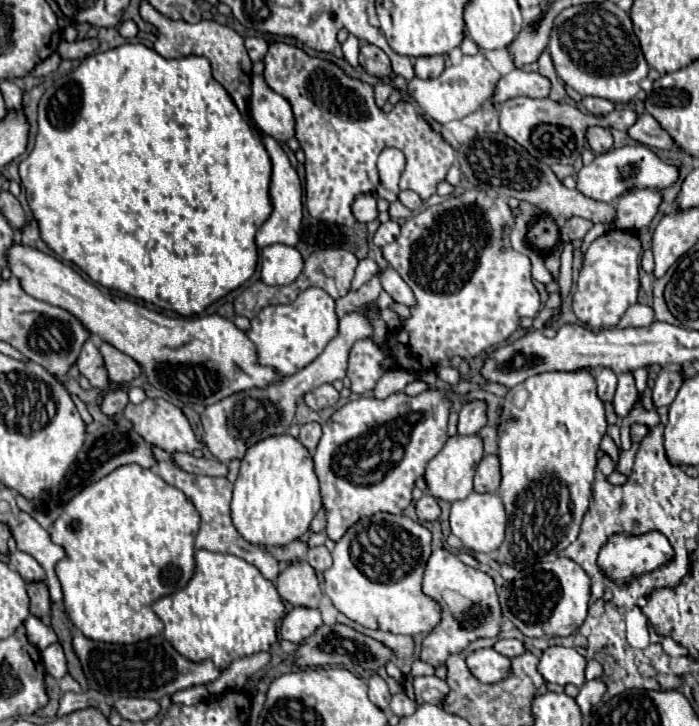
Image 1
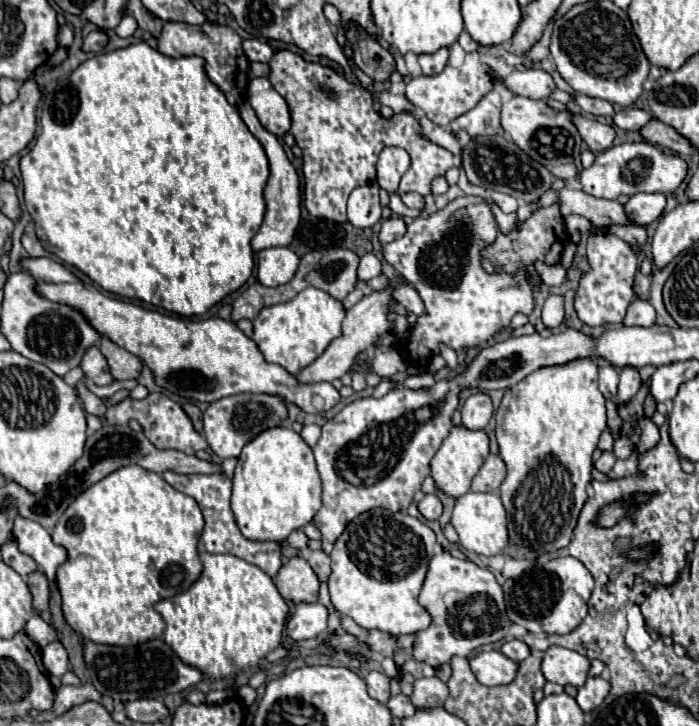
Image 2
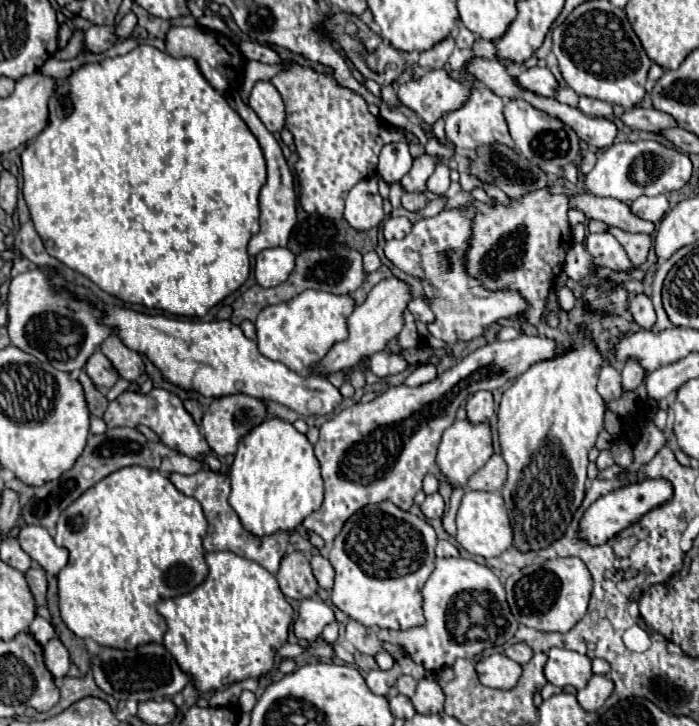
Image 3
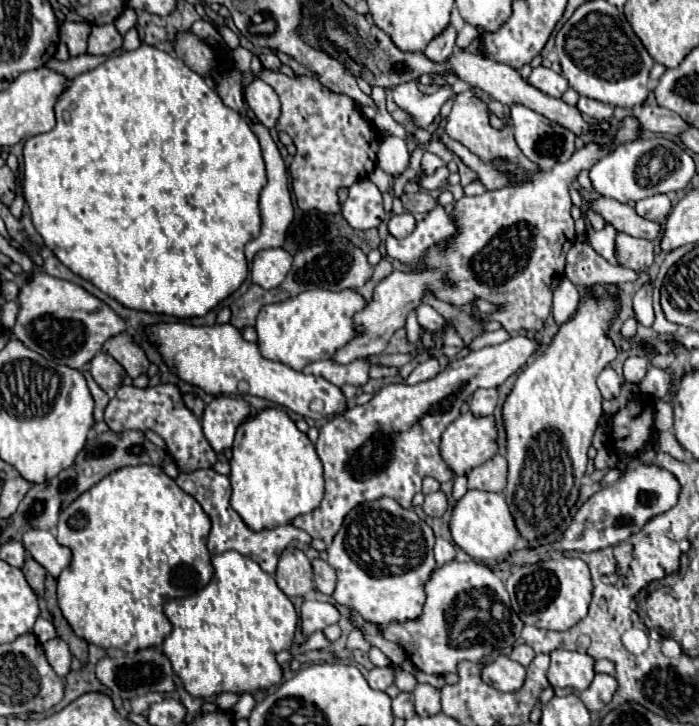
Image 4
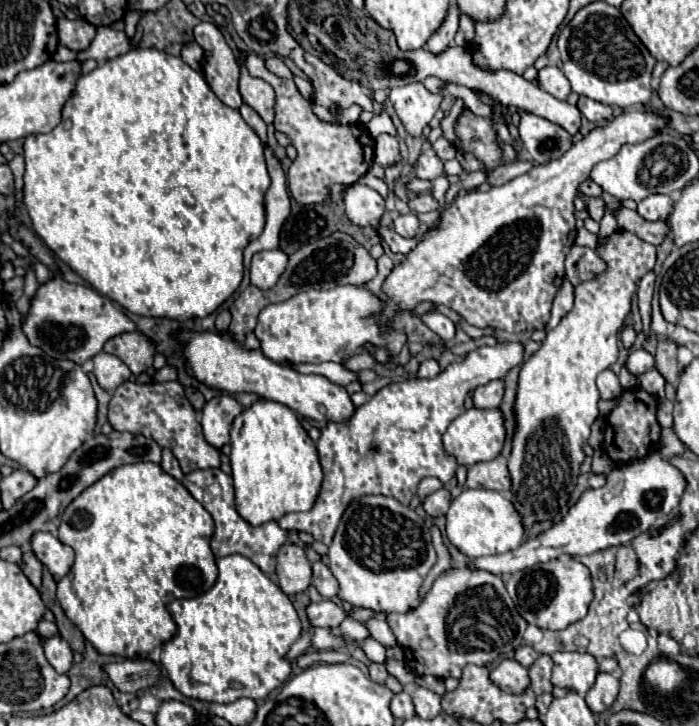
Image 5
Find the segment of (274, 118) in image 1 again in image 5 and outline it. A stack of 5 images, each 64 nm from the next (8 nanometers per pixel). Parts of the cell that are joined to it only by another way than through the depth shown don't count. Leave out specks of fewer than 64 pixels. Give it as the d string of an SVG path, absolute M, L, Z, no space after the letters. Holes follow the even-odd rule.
M246 68L240 70L240 80L238 80L238 90L250 108L254 108L266 124L272 124L274 120L274 92L272 86L260 78L254 78L248 74Z

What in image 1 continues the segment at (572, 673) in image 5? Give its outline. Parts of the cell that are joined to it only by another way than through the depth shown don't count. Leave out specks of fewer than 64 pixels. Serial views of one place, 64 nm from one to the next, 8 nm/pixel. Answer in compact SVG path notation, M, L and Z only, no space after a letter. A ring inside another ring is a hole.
M550 646L548 650L544 650L538 664L538 672L544 676L546 682L556 682L560 686L574 684L578 688L586 682L584 668L586 658L574 648L564 646Z

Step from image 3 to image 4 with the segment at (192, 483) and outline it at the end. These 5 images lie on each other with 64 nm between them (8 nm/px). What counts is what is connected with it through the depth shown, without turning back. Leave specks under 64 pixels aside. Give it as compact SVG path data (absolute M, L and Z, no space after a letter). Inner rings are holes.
M212 468L206 470L196 470L190 474L180 474L176 478L176 484L190 496L194 496L200 506L204 508L204 512L210 516L212 520L212 530L208 536L208 550L210 554L220 554L220 552L228 552L228 550L236 550L248 558L252 558L256 564L260 564L260 568L268 574L274 574L276 570L276 562L280 556L280 550L284 550L292 540L297 539L303 544L310 544L312 538L300 528L294 528L290 524L280 526L280 528L266 528L264 532L252 532L252 528L248 528L244 524L244 520L240 520L240 516L236 514L236 510L230 506L230 496L232 496L232 488L230 488L230 478L218 474Z

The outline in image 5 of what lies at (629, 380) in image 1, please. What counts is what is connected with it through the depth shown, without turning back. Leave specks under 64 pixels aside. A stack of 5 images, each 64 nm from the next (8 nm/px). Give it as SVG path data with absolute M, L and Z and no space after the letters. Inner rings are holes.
M640 348L640 350L634 350L634 352L628 356L626 366L628 366L628 370L630 370L634 376L640 376L640 374L652 370L652 368L656 366L656 360L654 360L654 356L652 356L648 350Z

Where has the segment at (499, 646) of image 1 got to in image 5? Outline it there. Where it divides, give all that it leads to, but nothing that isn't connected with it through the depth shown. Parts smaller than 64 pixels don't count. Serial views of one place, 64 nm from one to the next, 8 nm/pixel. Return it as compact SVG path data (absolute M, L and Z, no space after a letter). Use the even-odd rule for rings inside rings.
M520 646L520 648L516 650L516 660L518 660L522 666L526 666L526 668L528 668L536 658L538 658L538 652L532 650L530 646Z

